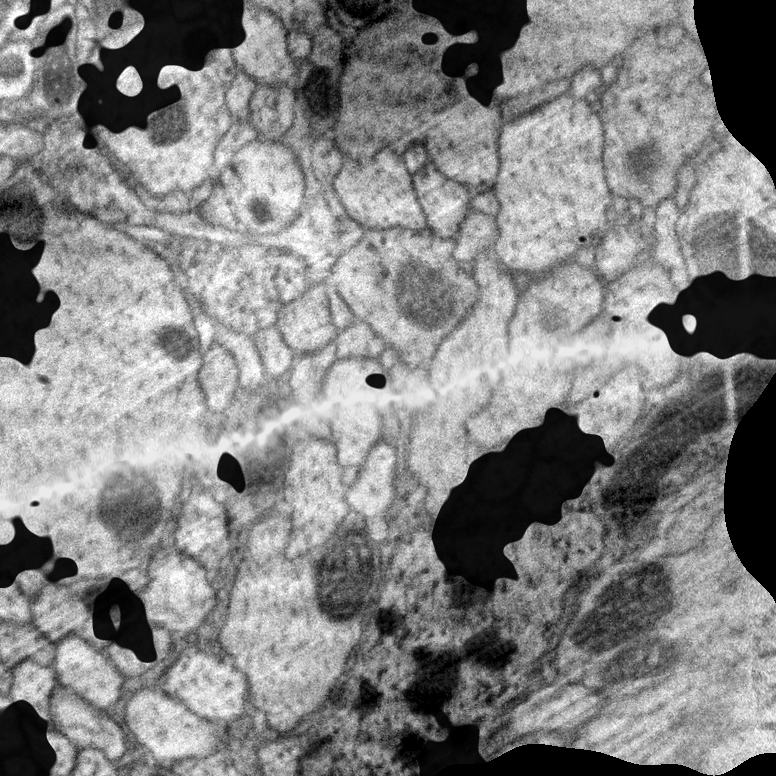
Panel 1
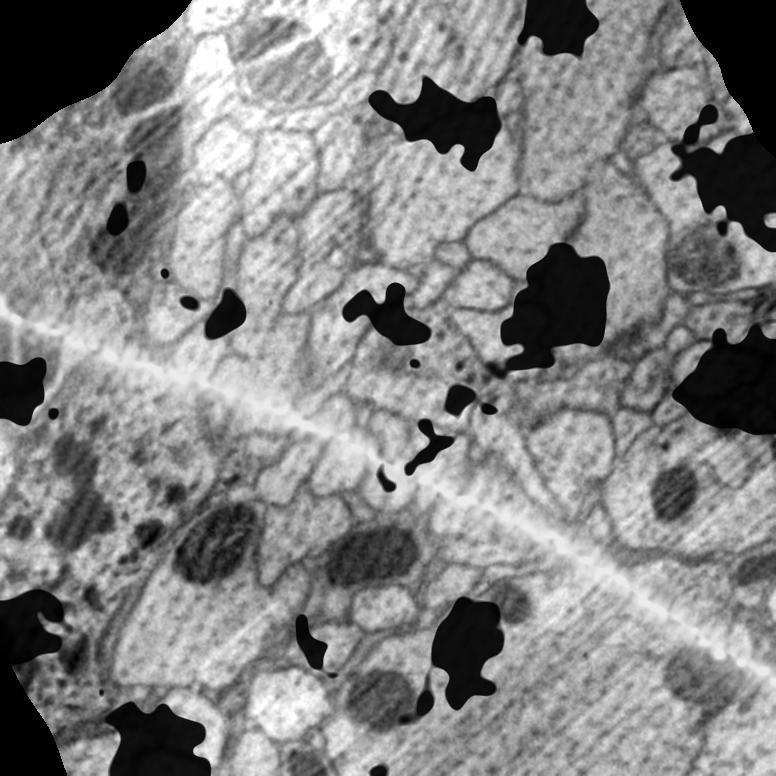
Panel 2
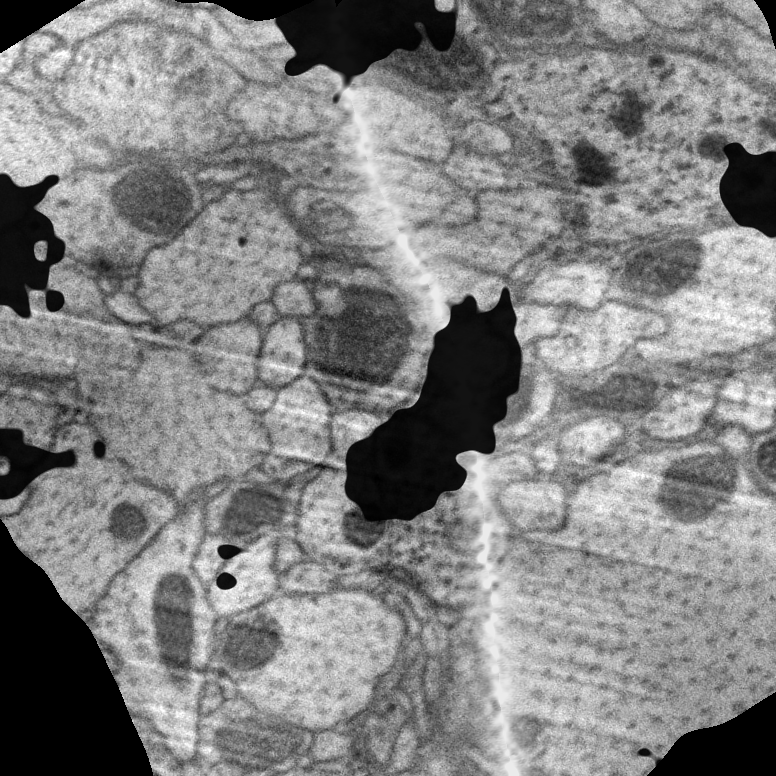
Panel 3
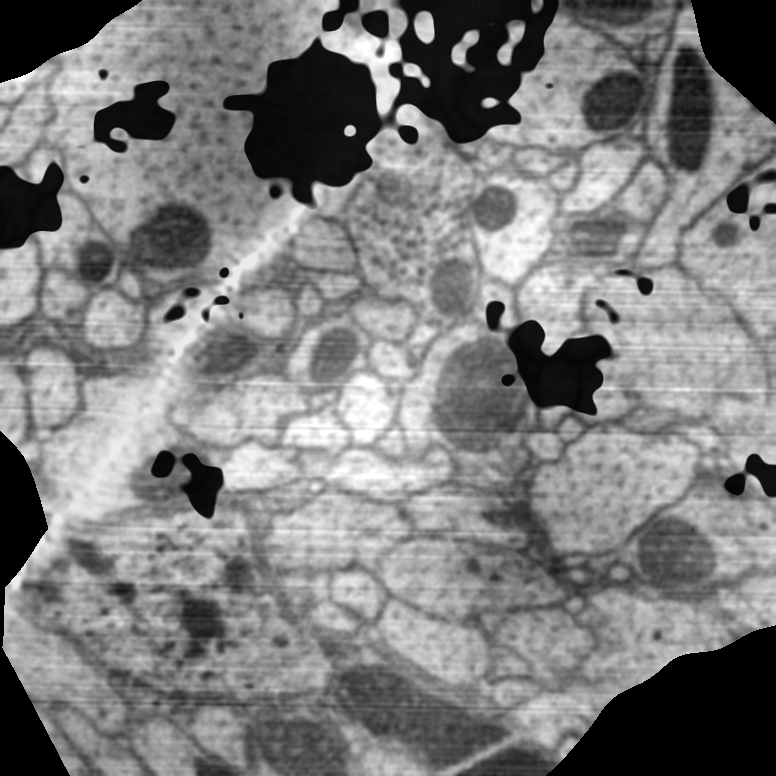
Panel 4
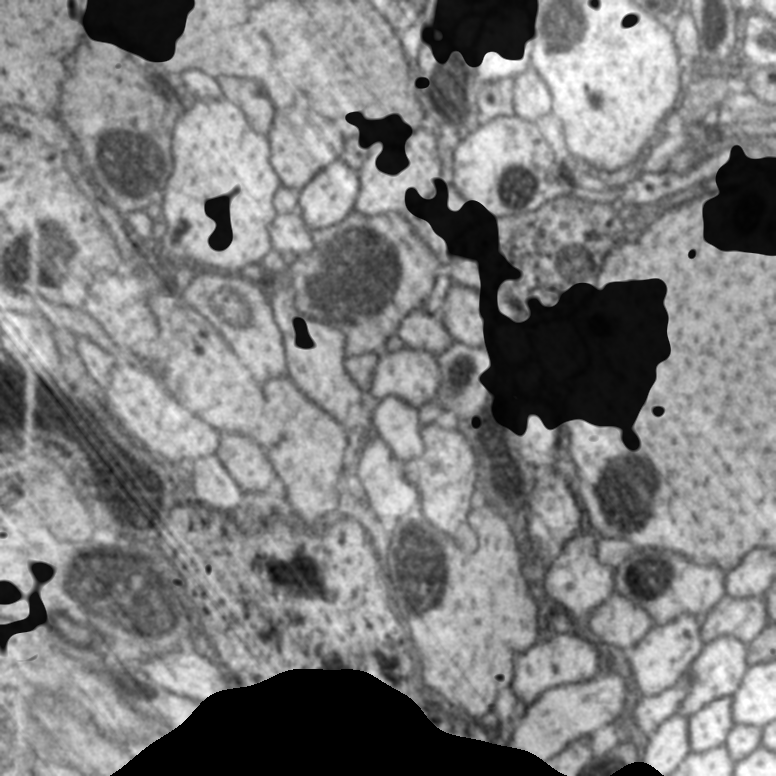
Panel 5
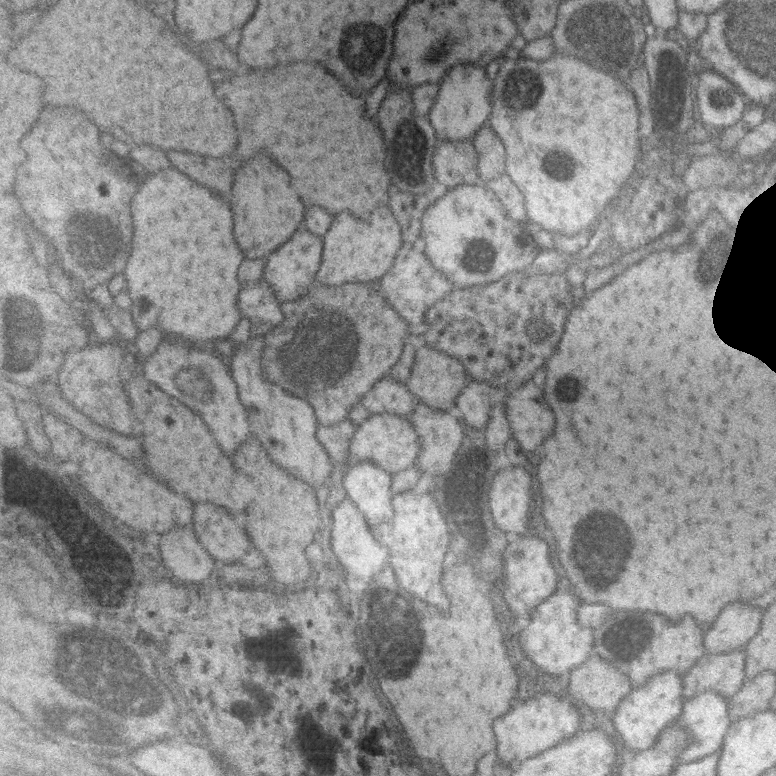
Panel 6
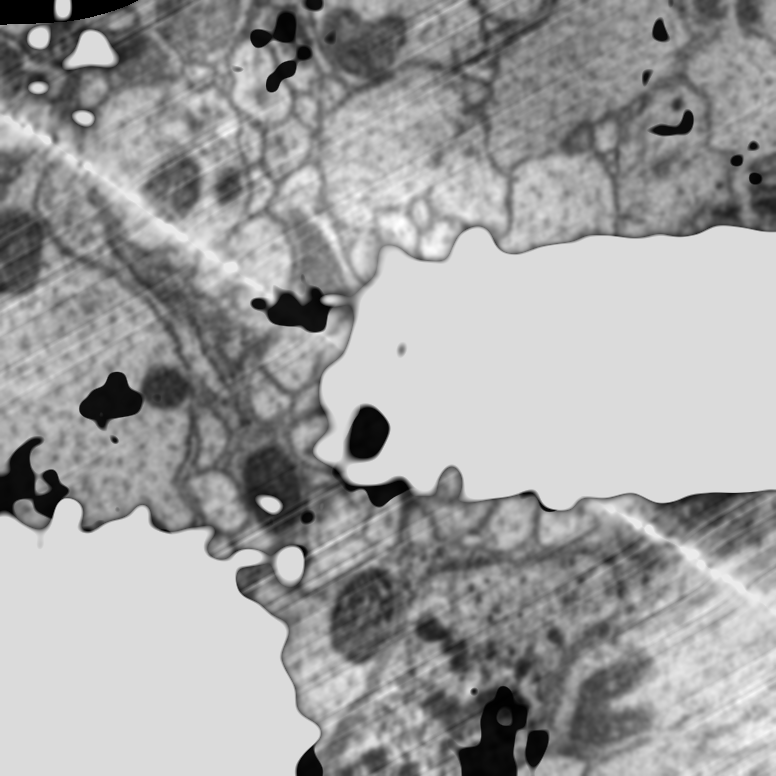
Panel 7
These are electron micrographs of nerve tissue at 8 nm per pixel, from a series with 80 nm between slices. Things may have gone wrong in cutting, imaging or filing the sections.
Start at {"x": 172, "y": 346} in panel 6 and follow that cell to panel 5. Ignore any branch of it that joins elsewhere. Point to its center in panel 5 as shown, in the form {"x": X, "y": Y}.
{"x": 249, "y": 325}

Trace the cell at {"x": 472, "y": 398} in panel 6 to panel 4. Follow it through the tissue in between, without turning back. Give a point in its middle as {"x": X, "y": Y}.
{"x": 332, "y": 286}

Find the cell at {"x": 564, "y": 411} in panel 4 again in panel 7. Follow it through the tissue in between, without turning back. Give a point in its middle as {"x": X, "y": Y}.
{"x": 442, "y": 249}

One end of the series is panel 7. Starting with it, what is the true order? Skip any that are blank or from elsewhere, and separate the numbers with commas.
7, 2, 1, 6, 5, 3, 4

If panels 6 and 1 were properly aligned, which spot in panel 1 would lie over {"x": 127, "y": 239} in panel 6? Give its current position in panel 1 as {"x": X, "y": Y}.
{"x": 608, "y": 168}

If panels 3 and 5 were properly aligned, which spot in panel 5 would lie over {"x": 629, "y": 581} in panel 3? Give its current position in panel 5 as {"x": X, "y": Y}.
{"x": 671, "y": 394}

